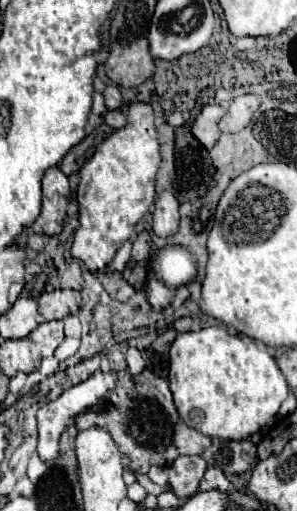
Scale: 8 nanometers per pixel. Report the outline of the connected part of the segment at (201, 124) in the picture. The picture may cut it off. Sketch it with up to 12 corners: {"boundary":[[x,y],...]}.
{"boundary":[[207,104],[193,122],[193,136],[211,150],[219,140],[225,108]]}

